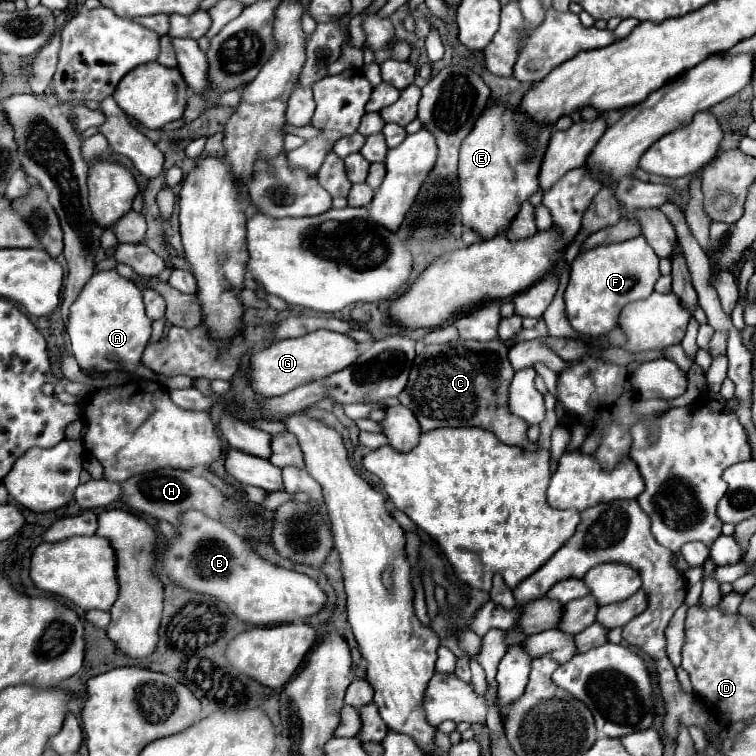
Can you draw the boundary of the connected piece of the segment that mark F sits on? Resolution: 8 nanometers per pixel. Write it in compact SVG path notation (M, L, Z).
M642 235L622 243L610 243L608 247L594 247L580 253L572 261L570 281L564 293L566 313L572 327L592 339L608 333L616 327L618 313L626 303L646 299L654 293L654 283L658 277L658 255Z

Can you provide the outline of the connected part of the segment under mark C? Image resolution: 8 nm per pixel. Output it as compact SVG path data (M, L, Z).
M458 339L424 347L414 359L408 385L398 399L416 415L422 431L440 427L480 427L492 431L502 443L536 449L538 445L526 439L528 425L520 417L514 417L506 407L512 375L514 369L508 361L508 347L500 339L488 343Z

